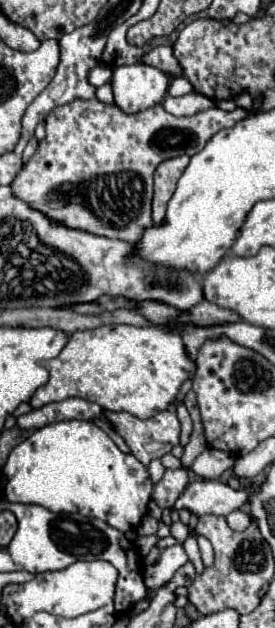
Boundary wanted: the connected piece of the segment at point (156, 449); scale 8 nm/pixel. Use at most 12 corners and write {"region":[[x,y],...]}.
{"region":[[104,410],[130,452],[148,466],[180,438],[176,414],[148,420]]}

